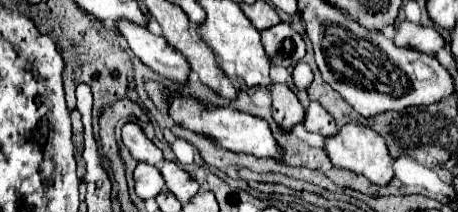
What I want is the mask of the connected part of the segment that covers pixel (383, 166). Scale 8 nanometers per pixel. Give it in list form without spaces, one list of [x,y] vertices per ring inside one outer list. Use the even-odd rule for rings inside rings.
[[[343,125],[333,137],[325,137],[323,149],[337,169],[347,169],[357,175],[363,175],[373,185],[387,185],[393,177],[393,159],[389,157],[385,139],[365,125]]]

